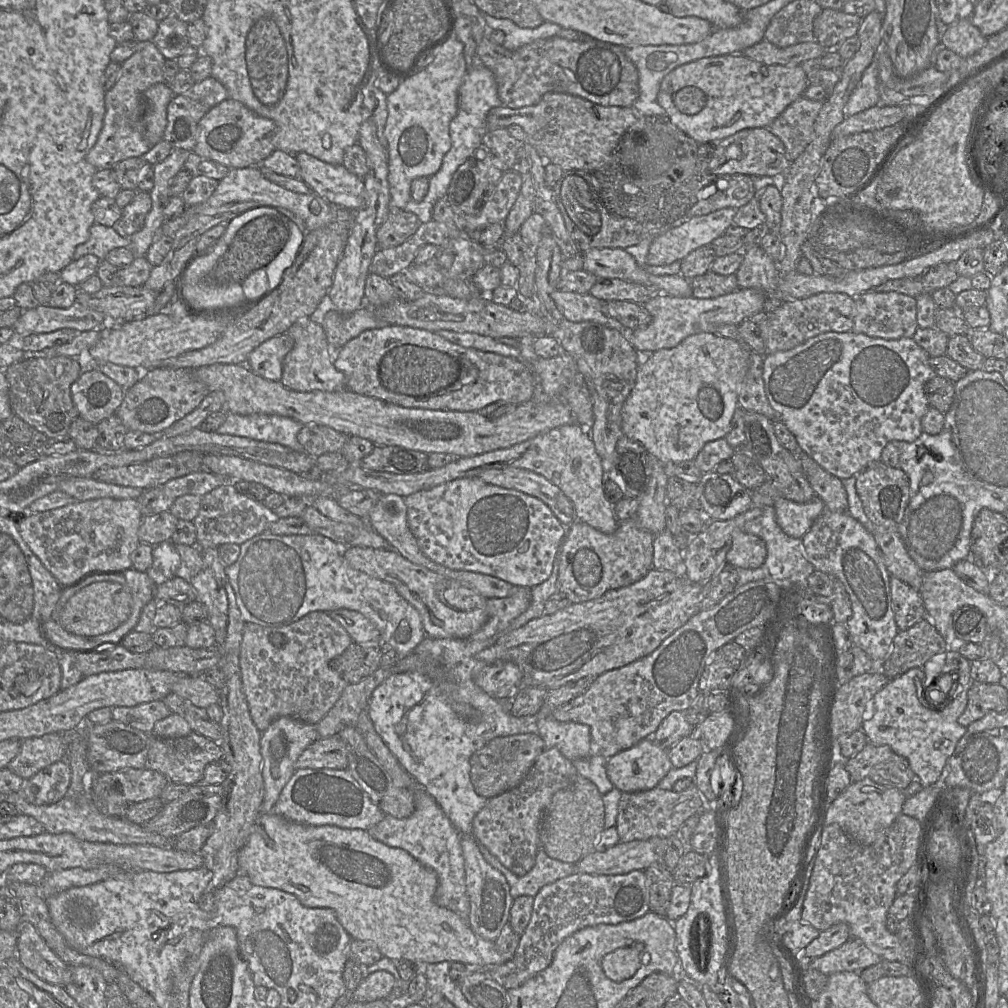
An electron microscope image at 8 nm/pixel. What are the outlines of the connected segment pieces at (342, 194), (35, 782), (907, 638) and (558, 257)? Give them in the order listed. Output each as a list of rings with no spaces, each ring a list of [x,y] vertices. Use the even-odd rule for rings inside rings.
[[[299,152],[295,157],[300,167],[299,178],[313,193],[353,212],[365,205],[363,179],[349,172],[343,164],[329,164],[305,152]]]
[[[65,759],[59,760],[40,770],[31,778],[25,780],[18,793],[34,805],[54,804],[68,794],[71,781],[71,769]]]
[[[925,617],[909,629],[899,631],[891,650],[877,668],[892,680],[912,668],[923,668],[934,655],[946,652],[946,639]]]
[[[546,231],[535,247],[536,254],[536,312],[546,322],[546,335],[555,338],[570,355],[582,374],[592,397],[593,420],[587,429],[595,450],[604,462],[612,460],[616,445],[622,432],[621,410],[631,393],[638,368],[638,352],[619,331],[595,322],[571,322],[556,307],[552,293],[558,289],[563,273],[563,255],[558,242],[550,231]]]

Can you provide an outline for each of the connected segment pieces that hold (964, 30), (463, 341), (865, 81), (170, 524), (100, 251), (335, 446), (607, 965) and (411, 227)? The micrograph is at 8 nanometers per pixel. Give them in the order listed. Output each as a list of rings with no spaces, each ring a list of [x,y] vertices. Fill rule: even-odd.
[[[965,18],[956,24],[947,26],[941,42],[945,48],[963,59],[977,53],[987,42],[987,37],[972,24],[971,18]]]
[[[438,330],[436,333],[448,341],[465,348],[473,348],[482,352],[491,352],[502,356],[520,359],[520,350],[518,347],[508,346],[489,336],[450,330]]]
[[[872,60],[844,107],[844,117],[853,116],[877,106],[878,101],[878,64],[877,60]]]
[[[170,511],[142,516],[138,530],[139,542],[155,547],[164,541],[170,541],[177,523],[178,519]]]
[[[94,223],[90,228],[89,239],[75,249],[73,260],[92,254],[104,260],[108,253],[116,248],[128,247],[131,238],[120,236],[113,227]]]
[[[319,424],[303,425],[297,435],[305,452],[314,458],[325,453],[341,452],[348,437],[349,435]]]
[[[634,943],[606,954],[601,962],[606,977],[621,982],[633,976],[640,967],[640,954],[643,950],[643,943]]]
[[[391,208],[385,222],[376,232],[378,247],[389,248],[402,244],[420,226],[418,217],[409,211]]]

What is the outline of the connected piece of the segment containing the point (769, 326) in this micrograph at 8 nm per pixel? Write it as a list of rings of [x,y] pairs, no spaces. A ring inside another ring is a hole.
[[[821,292],[806,298],[785,301],[774,309],[765,309],[754,319],[757,323],[766,353],[790,350],[810,338],[826,332],[849,332],[854,325],[853,297],[837,292]]]

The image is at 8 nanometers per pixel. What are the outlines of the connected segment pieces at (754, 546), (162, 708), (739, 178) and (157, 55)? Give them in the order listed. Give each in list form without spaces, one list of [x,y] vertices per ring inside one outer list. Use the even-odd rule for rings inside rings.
[[[744,530],[733,532],[732,545],[726,554],[726,562],[735,568],[756,569],[766,559],[765,542],[758,536]]]
[[[163,700],[151,701],[133,707],[113,707],[111,709],[112,720],[150,735],[153,732],[156,722],[172,713]]]
[[[744,174],[717,176],[715,181],[704,188],[708,188],[709,196],[695,203],[687,213],[688,219],[723,208],[739,209],[757,197],[752,178]]]
[[[153,41],[137,42],[135,52],[121,64],[121,73],[114,86],[105,93],[103,127],[86,160],[97,170],[113,168],[131,157],[142,157],[150,148],[144,124],[144,93],[152,85],[165,82],[165,58]]]

